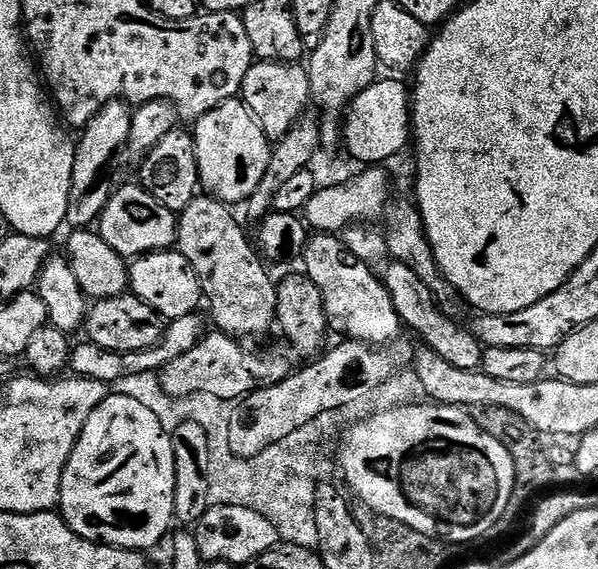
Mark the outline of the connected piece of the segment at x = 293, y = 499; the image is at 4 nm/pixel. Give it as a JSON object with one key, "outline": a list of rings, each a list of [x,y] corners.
{"outline":[[[192,393],[189,397],[178,397],[166,400],[164,396],[157,395],[154,401],[148,402],[151,412],[165,415],[168,411],[174,422],[194,421],[207,431],[207,448],[211,450],[211,460],[207,466],[207,483],[209,484],[209,499],[214,505],[230,505],[231,507],[247,507],[251,511],[259,511],[263,519],[271,519],[278,538],[286,545],[298,545],[304,549],[317,549],[319,543],[319,527],[315,527],[315,495],[319,478],[313,474],[313,453],[309,450],[308,428],[295,431],[287,435],[279,443],[267,446],[259,455],[254,457],[237,457],[229,449],[229,428],[231,427],[231,411],[233,405],[230,402],[219,399],[219,395],[210,393]]]}

